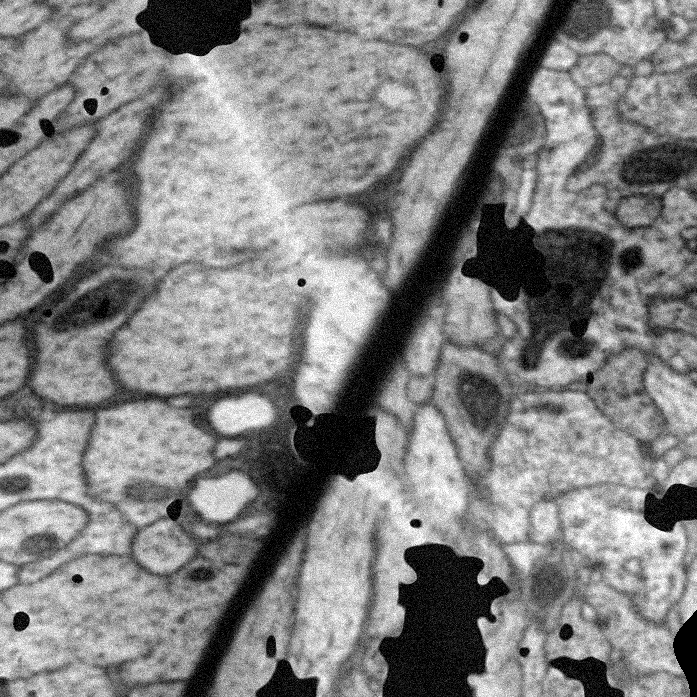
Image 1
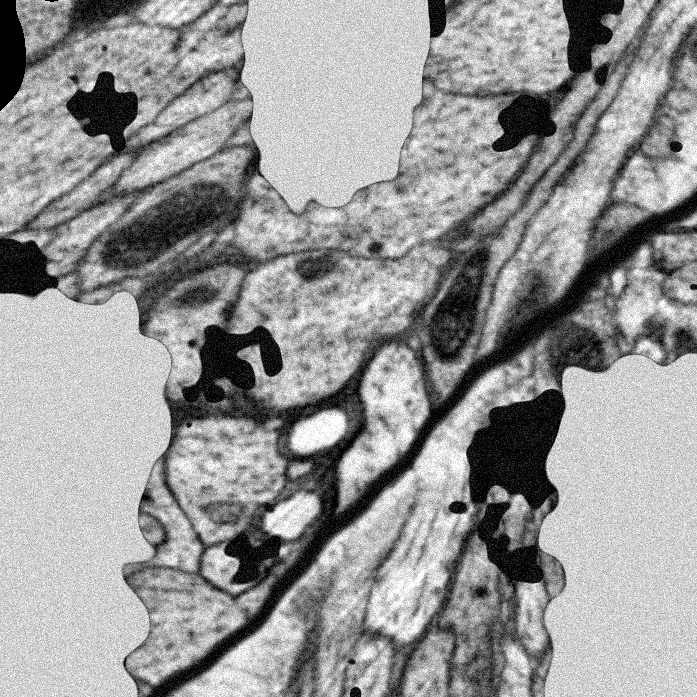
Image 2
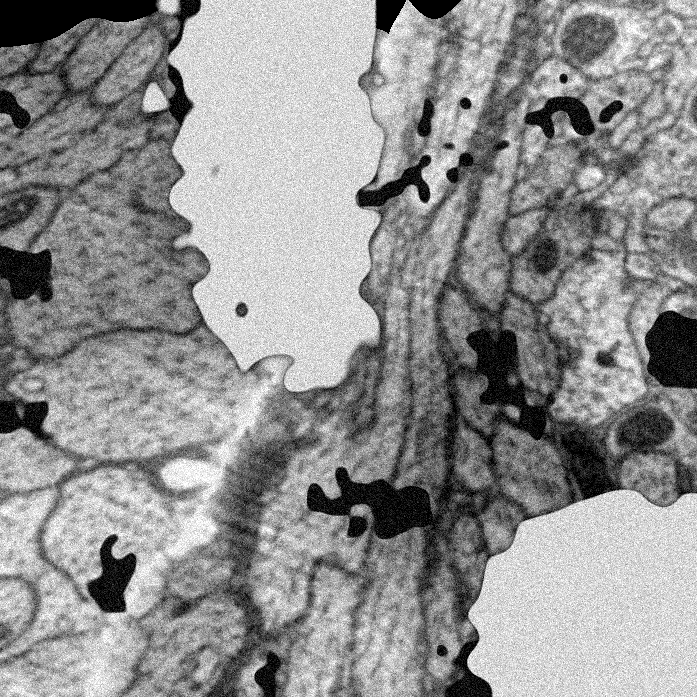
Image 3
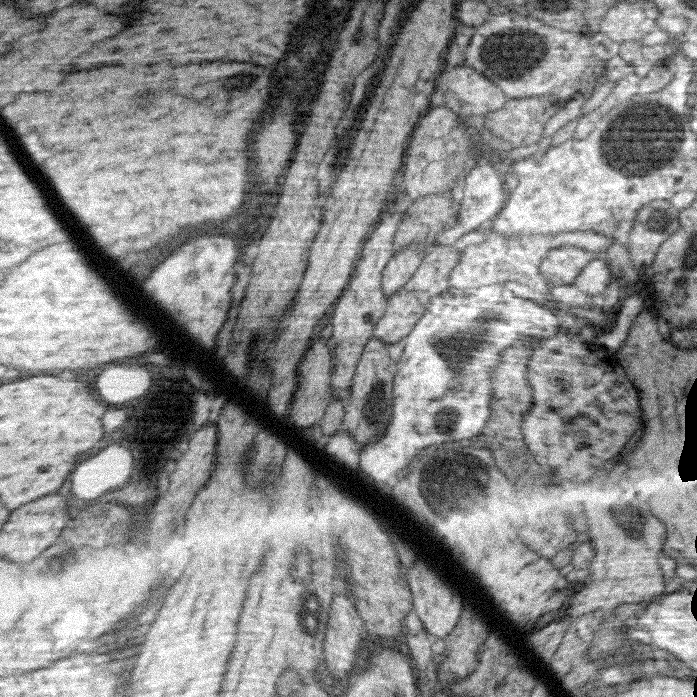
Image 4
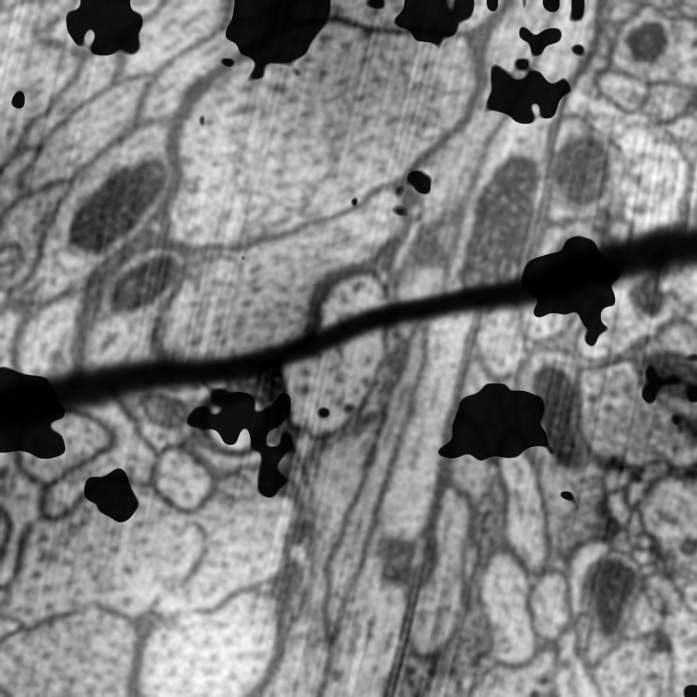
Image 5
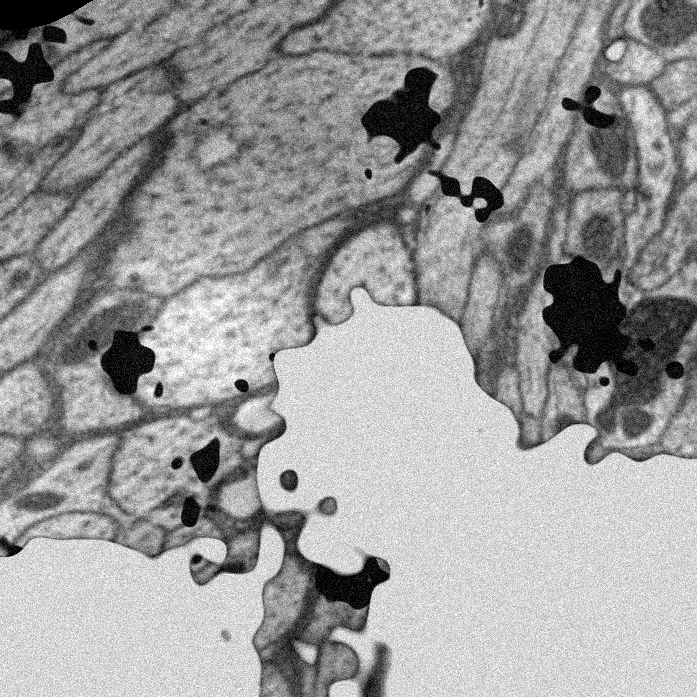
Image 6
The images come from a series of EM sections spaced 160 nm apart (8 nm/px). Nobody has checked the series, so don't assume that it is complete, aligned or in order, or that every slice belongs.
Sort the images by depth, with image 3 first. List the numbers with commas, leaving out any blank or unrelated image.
3, 4, 6, 1, 5, 2

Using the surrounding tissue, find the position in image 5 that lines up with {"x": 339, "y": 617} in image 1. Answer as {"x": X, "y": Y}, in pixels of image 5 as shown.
{"x": 388, "y": 585}

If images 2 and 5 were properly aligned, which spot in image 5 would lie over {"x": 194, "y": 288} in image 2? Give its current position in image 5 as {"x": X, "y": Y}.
{"x": 162, "y": 264}

